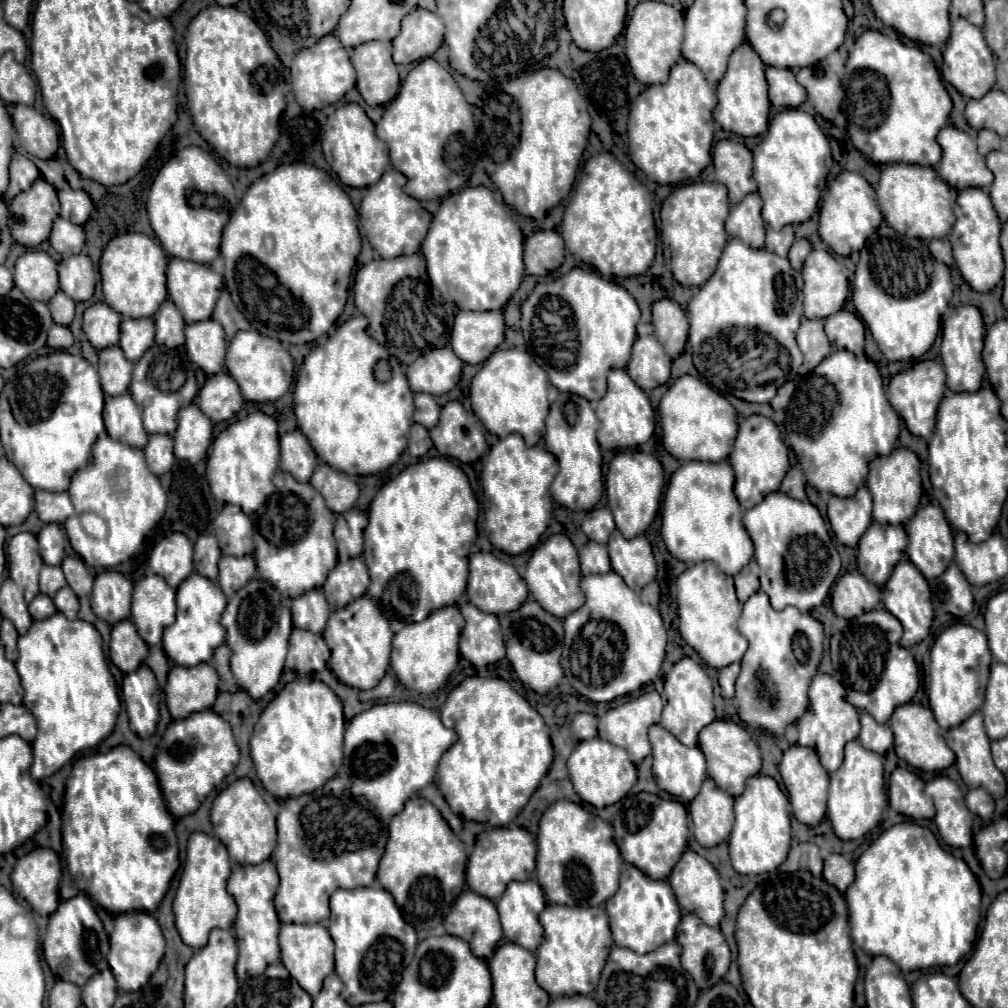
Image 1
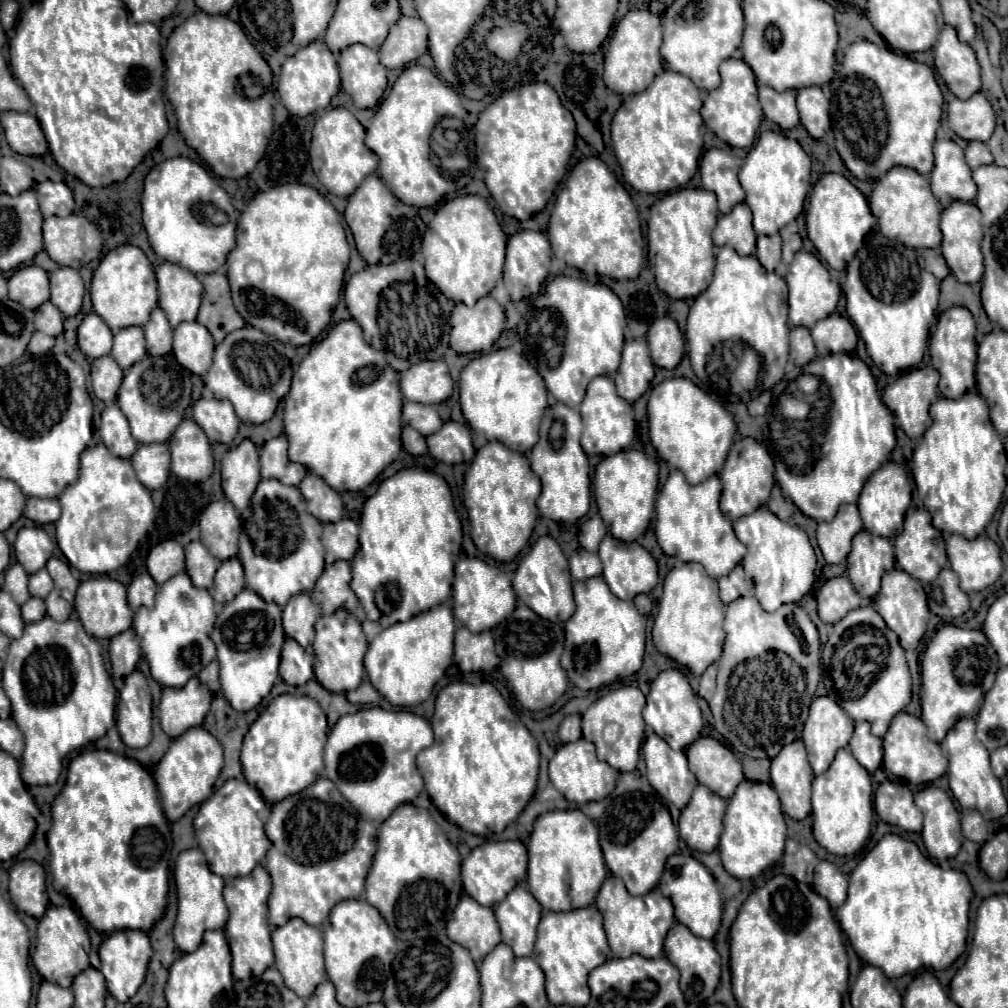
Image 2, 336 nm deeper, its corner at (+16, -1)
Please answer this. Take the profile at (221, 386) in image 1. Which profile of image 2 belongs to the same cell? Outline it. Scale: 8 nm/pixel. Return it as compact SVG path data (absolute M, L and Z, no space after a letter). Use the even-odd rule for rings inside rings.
M202 397L192 405L192 419L204 429L210 443L232 443L238 435L240 419L230 401Z

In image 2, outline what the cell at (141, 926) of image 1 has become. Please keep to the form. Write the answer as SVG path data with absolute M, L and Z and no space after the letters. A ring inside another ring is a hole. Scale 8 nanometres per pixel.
M116 931L104 939L98 953L100 953L100 961L102 961L100 971L106 977L108 991L120 1003L126 1003L128 999L132 999L136 995L138 987L142 985L146 969L148 969L148 961L152 957L152 947L150 947L148 935L144 931Z

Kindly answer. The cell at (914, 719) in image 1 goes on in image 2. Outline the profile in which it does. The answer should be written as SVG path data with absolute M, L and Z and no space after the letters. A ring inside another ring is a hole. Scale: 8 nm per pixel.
M906 711L898 713L892 719L890 729L884 737L884 769L888 769L896 777L906 779L912 785L922 785L922 783L932 783L934 779L942 777L946 773L946 767L948 767L948 759L942 755L940 745L932 743L926 737L922 719L908 715Z

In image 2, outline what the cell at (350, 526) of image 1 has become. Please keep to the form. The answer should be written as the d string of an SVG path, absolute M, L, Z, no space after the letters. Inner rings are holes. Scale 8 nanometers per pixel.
M344 517L338 523L326 523L324 533L322 533L322 543L334 559L352 561L360 547L358 545L358 525L348 517Z

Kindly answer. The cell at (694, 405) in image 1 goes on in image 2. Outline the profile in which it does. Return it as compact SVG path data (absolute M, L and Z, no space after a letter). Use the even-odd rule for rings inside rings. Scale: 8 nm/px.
M684 377L666 379L652 389L648 399L648 423L650 441L660 457L670 467L680 469L690 485L698 485L722 469L736 435L732 413Z

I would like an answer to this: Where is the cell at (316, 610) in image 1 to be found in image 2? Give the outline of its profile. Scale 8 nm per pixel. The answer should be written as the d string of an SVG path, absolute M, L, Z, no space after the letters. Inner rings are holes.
M300 593L288 601L282 613L282 625L288 637L296 639L300 645L308 647L314 639L314 623L320 617L320 605L316 605L310 595Z

